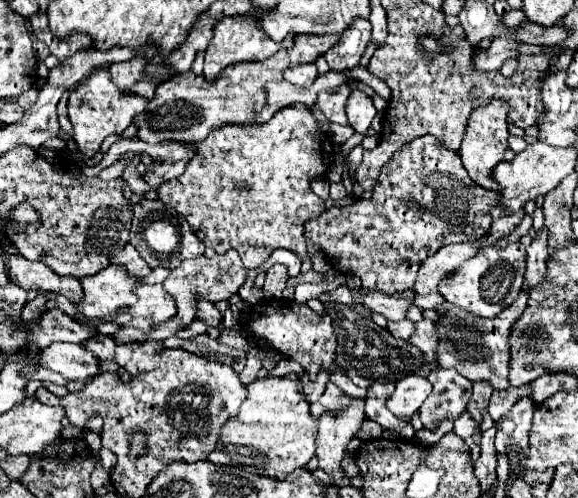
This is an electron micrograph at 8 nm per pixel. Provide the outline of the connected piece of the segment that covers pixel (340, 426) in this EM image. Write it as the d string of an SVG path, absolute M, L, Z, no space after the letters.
M356 399L344 409L324 411L320 415L316 457L320 459L320 469L324 469L330 477L338 481L344 479L344 473L340 471L340 461L344 457L346 445L352 441L364 419L364 399Z

